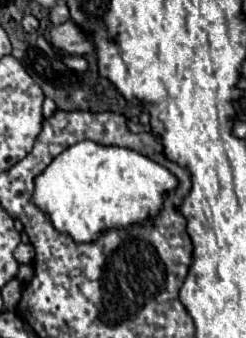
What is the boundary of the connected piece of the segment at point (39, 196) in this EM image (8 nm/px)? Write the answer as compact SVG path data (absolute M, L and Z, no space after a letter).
M83 140L61 152L35 180L33 202L49 214L53 226L59 232L73 236L75 242L91 242L107 228L139 224L145 222L149 216L155 216L163 206L163 194L167 190L173 190L175 186L177 178L167 168L159 166L147 156L141 156L139 152L119 146L99 146L91 140Z

